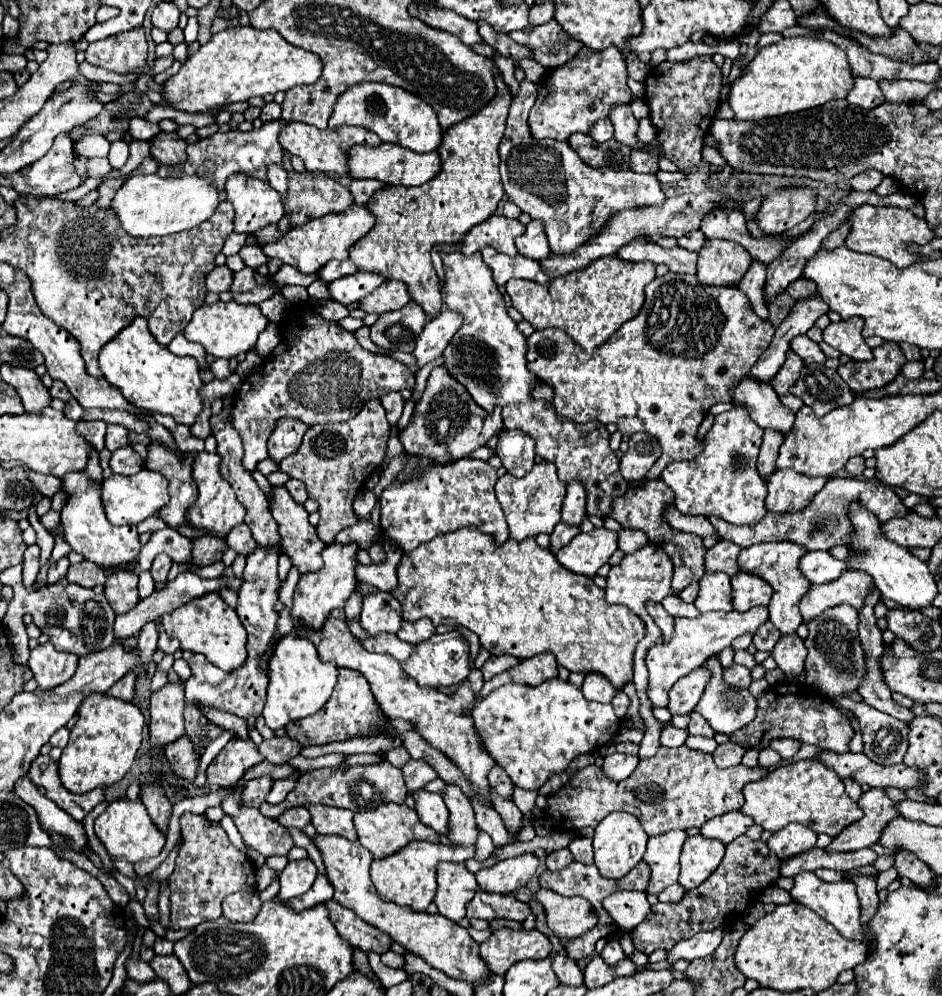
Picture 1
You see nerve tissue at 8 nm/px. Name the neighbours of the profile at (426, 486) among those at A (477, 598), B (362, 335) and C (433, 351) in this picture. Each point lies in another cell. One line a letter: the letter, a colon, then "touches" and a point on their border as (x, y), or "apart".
A: touches (456, 530)
B: apart
C: apart

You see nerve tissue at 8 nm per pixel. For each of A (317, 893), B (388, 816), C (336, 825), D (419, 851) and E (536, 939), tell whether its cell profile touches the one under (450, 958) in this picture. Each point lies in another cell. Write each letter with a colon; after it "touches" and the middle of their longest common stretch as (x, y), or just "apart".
A: touches (331, 884)
B: touches (366, 849)
C: touches (338, 835)
D: touches (385, 899)
E: touches (484, 960)

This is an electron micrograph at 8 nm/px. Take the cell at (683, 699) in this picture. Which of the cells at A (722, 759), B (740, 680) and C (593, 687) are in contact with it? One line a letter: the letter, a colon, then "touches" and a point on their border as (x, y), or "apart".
A: apart
B: apart
C: apart

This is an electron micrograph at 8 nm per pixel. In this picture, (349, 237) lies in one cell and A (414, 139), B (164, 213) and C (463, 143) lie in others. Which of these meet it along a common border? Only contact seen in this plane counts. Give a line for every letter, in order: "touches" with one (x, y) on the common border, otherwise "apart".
A: apart
B: apart
C: touches (366, 232)

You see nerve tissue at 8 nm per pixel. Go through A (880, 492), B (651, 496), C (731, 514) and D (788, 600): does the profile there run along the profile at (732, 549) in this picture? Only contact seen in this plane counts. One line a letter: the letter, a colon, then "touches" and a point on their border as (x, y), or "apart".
A: touches (732, 541)
B: touches (703, 562)
C: apart
D: touches (737, 560)

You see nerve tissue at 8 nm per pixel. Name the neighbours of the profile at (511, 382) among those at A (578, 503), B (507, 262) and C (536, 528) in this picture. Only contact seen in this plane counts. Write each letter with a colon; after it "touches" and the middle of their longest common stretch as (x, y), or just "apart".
A: touches (584, 489)
B: touches (488, 267)
C: touches (556, 471)

